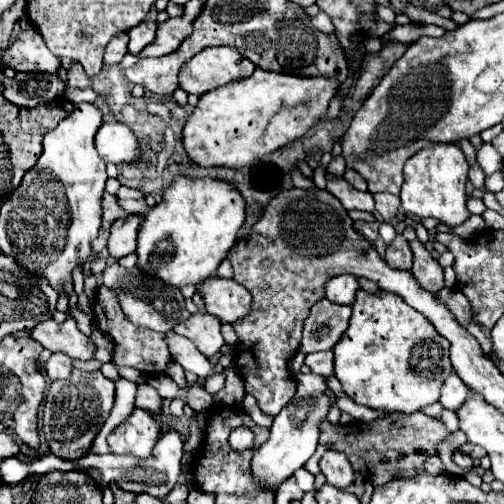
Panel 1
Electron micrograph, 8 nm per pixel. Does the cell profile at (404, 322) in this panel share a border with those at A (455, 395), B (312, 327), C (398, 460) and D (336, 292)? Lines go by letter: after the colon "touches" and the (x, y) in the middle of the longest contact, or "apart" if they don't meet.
A: touches (443, 384)
B: touches (347, 327)
C: touches (402, 413)
D: touches (355, 296)

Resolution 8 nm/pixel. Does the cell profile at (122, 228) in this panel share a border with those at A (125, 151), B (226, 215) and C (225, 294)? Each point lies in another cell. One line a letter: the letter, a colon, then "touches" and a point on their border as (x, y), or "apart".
A: apart
B: touches (137, 234)
C: apart

